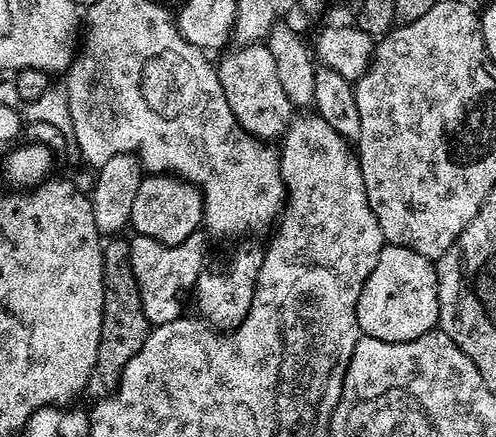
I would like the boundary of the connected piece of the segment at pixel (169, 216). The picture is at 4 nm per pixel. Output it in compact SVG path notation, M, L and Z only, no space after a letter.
M174 174L144 175L141 186L137 186L137 198L133 198L130 227L140 236L148 236L162 244L180 244L189 238L189 234L200 231L203 224L203 193L186 180L180 180Z

